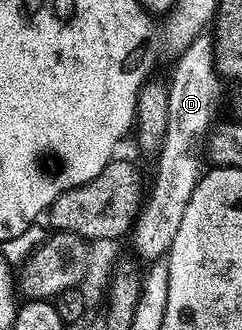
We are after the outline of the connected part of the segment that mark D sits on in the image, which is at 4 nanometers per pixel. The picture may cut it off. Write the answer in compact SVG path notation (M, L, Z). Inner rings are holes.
M201 34L195 37L184 51L177 53L175 60L178 61L174 64L174 73L168 76L168 130L164 134L162 149L156 154L158 170L154 174L154 186L151 190L149 187L148 197L138 212L132 229L134 248L138 251L139 256L137 259L146 260L145 262L163 259L169 253L172 238L176 238L176 230L180 230L184 210L188 210L188 198L192 198L192 190L196 190L198 180L204 174L204 167L202 168L202 160L204 164L203 144L219 119L219 117L217 118L218 99L221 98L222 87L224 87L224 81L218 75L214 65L214 42L209 35Z

